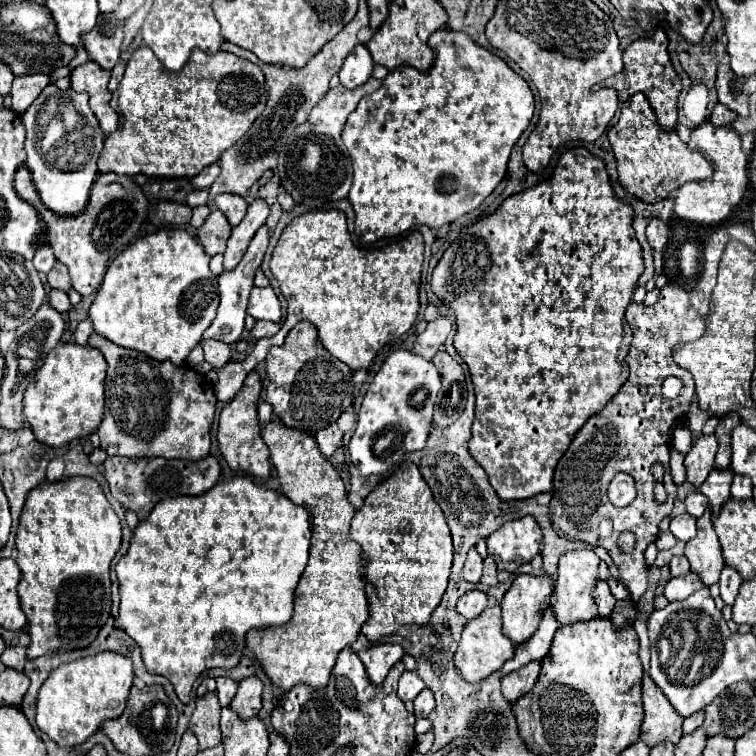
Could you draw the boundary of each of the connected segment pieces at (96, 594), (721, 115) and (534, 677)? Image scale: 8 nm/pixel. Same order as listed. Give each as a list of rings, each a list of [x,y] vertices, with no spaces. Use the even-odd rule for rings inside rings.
[[[70,477],[64,481],[44,481],[36,491],[28,493],[20,525],[16,531],[16,563],[22,571],[18,583],[18,597],[22,611],[28,619],[30,645],[26,649],[28,659],[36,659],[48,653],[64,653],[88,647],[100,627],[110,617],[110,563],[120,549],[122,529],[120,521],[108,503],[102,487],[94,479]]]
[[[716,103],[716,107],[712,109],[712,115],[710,115],[710,121],[714,125],[730,125],[738,115],[734,111],[730,111],[728,107],[724,107],[722,103]]]
[[[528,663],[526,667],[518,669],[518,671],[512,671],[508,675],[502,677],[502,695],[514,703],[518,701],[522,695],[526,695],[534,683],[538,681],[538,675],[540,675],[540,663]]]

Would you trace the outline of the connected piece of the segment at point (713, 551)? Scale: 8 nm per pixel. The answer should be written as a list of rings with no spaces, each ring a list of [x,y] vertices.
[[[710,511],[698,519],[698,535],[686,543],[686,559],[690,561],[690,571],[696,573],[704,585],[718,583],[724,559]]]

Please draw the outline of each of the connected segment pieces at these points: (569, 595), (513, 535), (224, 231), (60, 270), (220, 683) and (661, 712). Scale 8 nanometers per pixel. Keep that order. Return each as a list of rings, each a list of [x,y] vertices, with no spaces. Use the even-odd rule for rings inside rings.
[[[568,551],[560,557],[558,563],[558,581],[554,589],[554,601],[552,611],[558,621],[558,625],[572,625],[572,623],[584,623],[586,619],[600,617],[596,601],[594,601],[594,589],[598,583],[598,555],[594,551]]]
[[[522,517],[504,523],[488,539],[488,555],[496,561],[498,569],[514,573],[524,563],[530,563],[542,545],[542,531],[532,517]]]
[[[212,209],[204,225],[198,229],[198,239],[208,251],[208,255],[216,255],[216,253],[224,253],[230,231],[232,227],[228,225],[228,219],[224,217],[224,213],[220,209]]]
[[[56,263],[52,267],[52,271],[48,273],[48,285],[52,289],[60,289],[60,291],[68,291],[72,287],[70,285],[70,275],[68,275],[68,271],[62,263]]]
[[[218,677],[216,679],[216,693],[218,693],[222,707],[230,705],[230,701],[236,695],[236,689],[238,689],[238,683],[234,679],[230,679],[230,677]]]
[[[648,675],[642,677],[642,701],[644,701],[644,723],[640,739],[650,747],[662,741],[678,743],[682,737],[684,717],[678,715],[678,711],[668,703],[660,687]]]

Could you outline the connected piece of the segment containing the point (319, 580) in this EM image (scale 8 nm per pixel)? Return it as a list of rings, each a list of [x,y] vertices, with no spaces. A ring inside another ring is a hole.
[[[274,419],[262,423],[262,437],[270,449],[270,459],[278,471],[284,495],[304,505],[310,513],[312,541],[308,565],[296,589],[292,619],[284,627],[248,631],[246,645],[254,651],[276,689],[290,691],[298,681],[318,689],[326,687],[338,653],[356,641],[360,627],[368,619],[362,547],[350,539],[350,521],[356,509],[346,497],[338,471],[320,453],[312,435],[284,427]]]

